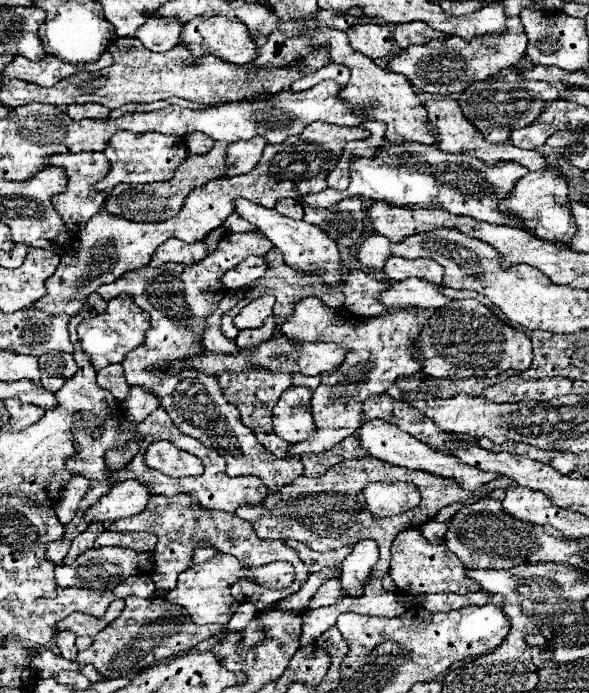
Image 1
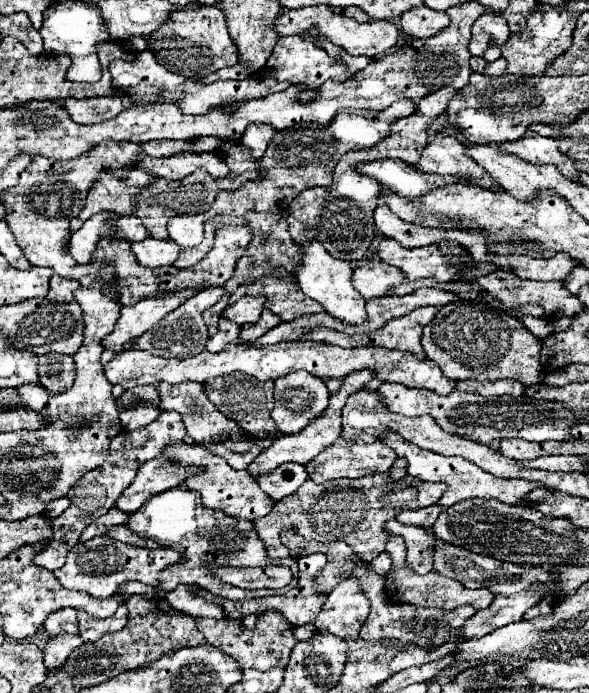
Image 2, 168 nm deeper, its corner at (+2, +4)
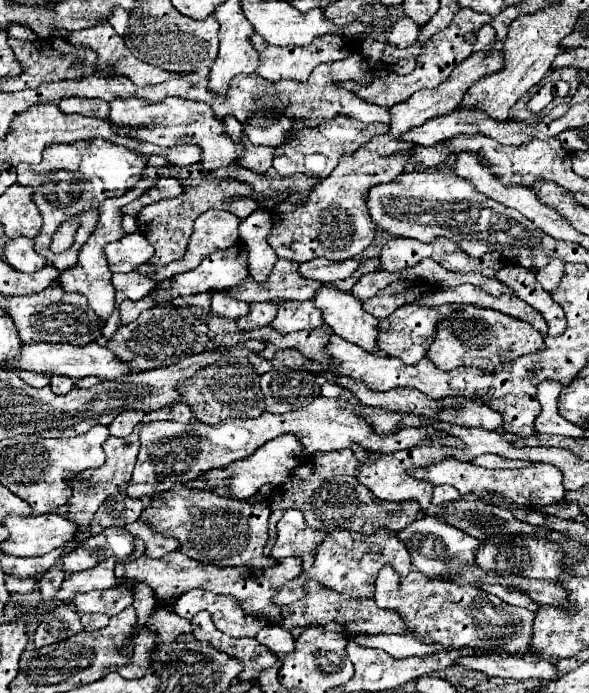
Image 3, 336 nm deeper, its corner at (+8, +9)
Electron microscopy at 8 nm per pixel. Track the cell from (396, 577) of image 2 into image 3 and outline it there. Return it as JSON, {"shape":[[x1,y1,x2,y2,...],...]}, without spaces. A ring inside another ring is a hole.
{"shape":[[386,565,376,579,374,601,378,607,400,611,410,631,428,633,444,647,454,647,454,641,460,641,460,647,470,645,480,651,500,651,510,655,528,653,534,611,508,605,480,587,458,587,458,583,442,583,442,579,430,579,418,571,402,577,390,565]]}

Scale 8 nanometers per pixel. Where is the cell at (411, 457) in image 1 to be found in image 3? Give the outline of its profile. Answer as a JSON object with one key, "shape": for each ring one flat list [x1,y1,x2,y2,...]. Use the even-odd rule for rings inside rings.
{"shape":[[442,459,440,463,430,463,412,471,412,477,428,481,432,485,452,485,460,491,460,495,474,495,482,499,482,495,502,495,502,499,510,499,512,503,536,507,536,505,552,505,560,501,566,493,562,487,562,473,554,465,536,463,526,469,484,469,474,463,462,463,458,459]]}

